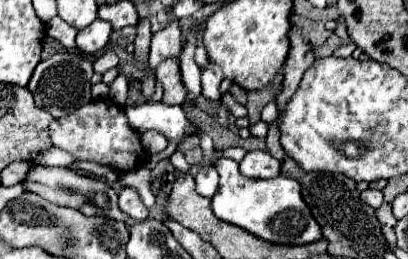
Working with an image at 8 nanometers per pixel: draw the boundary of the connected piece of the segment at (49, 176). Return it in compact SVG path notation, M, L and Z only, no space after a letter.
M35 167L33 171L29 171L27 179L23 181L23 187L27 191L41 195L43 199L47 199L51 203L57 203L63 207L73 207L73 209L81 211L83 215L101 215L101 217L109 217L115 221L123 221L123 223L129 221L129 217L125 217L125 213L121 213L121 209L117 205L117 193L113 187L109 187L101 179L79 175L65 167Z

